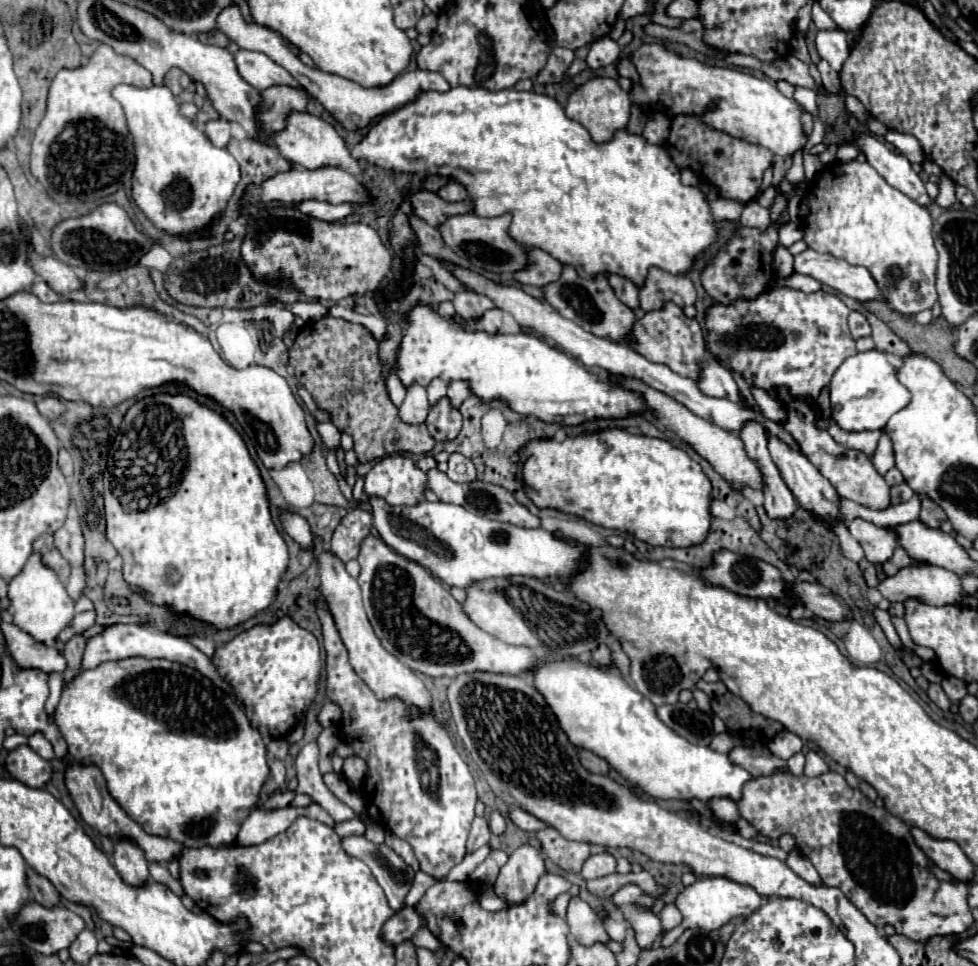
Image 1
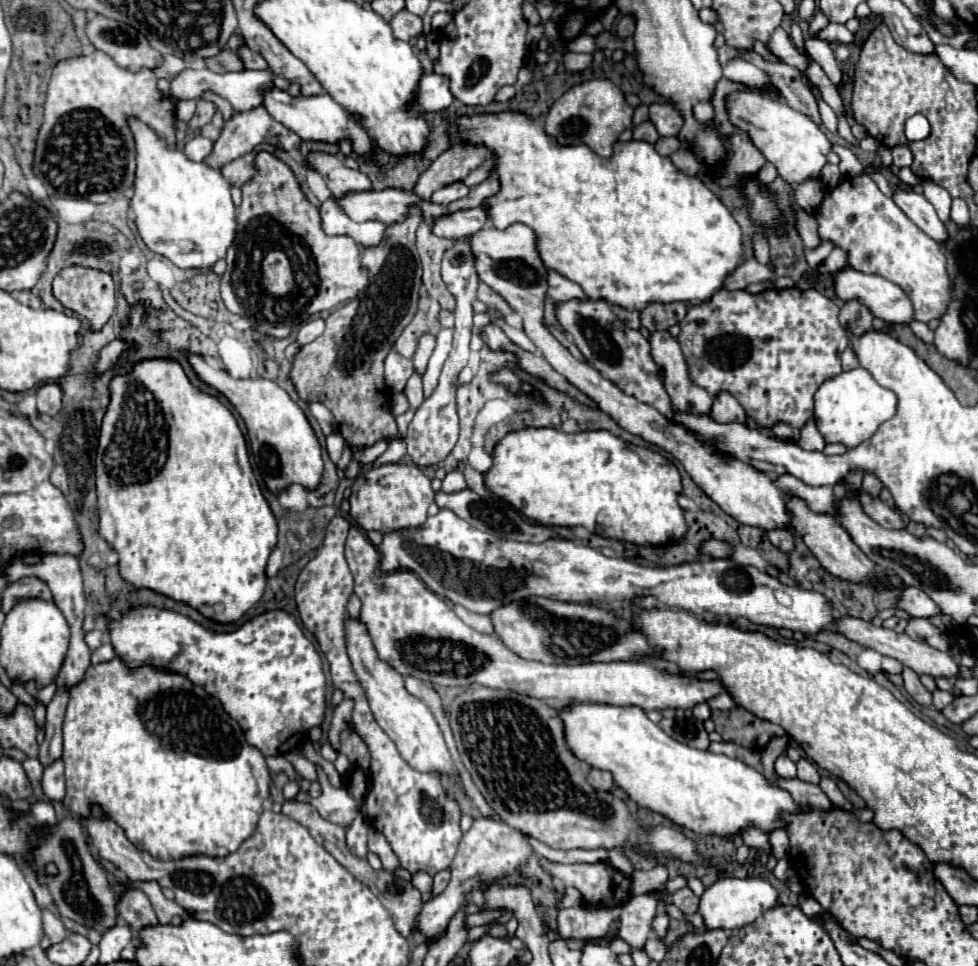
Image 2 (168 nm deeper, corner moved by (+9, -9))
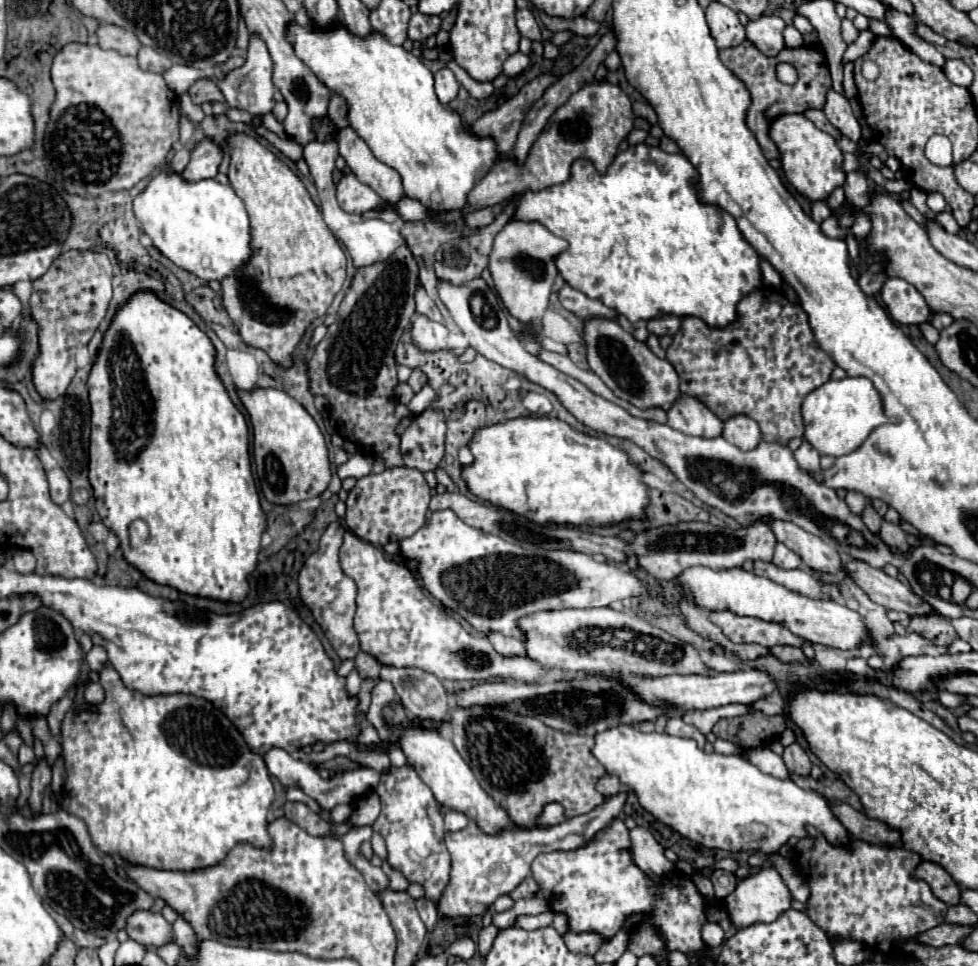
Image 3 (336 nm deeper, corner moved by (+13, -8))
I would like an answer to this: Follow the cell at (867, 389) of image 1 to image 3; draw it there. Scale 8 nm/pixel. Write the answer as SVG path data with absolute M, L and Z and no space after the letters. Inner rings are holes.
M845 377L841 381L823 383L805 397L801 415L805 423L803 439L811 443L819 451L819 455L833 457L849 455L869 437L875 427L887 421L879 393L865 377Z

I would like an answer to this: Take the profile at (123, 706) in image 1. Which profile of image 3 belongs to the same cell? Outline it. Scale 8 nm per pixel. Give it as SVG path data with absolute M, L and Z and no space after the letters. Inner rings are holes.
M107 665L101 671L99 683L103 685L103 689L107 693L105 701L99 705L99 713L97 715L93 715L89 711L75 713L71 709L63 721L63 731L61 731L63 759L65 759L65 769L67 769L69 777L65 777L61 807L67 813L71 813L71 815L75 815L87 823L91 839L103 855L117 855L129 865L141 865L141 867L151 867L151 869L197 871L197 869L213 867L215 863L221 863L227 857L227 853L239 843L251 843L253 847L271 849L271 837L267 833L267 813L269 813L269 807L273 803L275 791L273 791L273 783L269 779L269 771L265 767L263 757L249 751L249 747L245 745L239 731L233 727L233 723L219 709L215 709L205 699L197 699L195 695L147 697L147 695L141 695L137 691L131 691L123 685L119 673L111 665Z

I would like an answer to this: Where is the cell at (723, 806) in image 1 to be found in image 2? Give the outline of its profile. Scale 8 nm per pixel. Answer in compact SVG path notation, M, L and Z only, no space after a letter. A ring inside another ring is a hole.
M743 828L743 832L737 834L743 844L747 844L749 848L759 848L759 850L765 850L769 852L769 842L767 842L767 834L759 828Z

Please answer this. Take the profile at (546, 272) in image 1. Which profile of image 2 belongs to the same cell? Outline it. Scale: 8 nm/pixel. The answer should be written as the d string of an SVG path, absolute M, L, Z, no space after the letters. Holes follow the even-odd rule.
M555 270L547 272L547 282L549 282L547 298L551 298L553 302L565 302L565 300L571 300L571 298L585 298L585 292L581 290L581 286L563 278Z

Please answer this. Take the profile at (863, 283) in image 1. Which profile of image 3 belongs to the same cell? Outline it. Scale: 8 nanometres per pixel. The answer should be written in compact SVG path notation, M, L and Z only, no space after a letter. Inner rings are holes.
M889 277L881 289L881 299L889 309L889 315L903 325L925 323L931 319L931 309L925 297L905 279Z

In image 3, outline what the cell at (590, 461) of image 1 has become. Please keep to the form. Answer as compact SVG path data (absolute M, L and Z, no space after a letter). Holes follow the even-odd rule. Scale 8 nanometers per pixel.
M517 417L503 423L479 427L469 443L473 463L461 465L461 479L481 501L509 509L533 523L561 523L575 527L601 527L625 519L643 519L647 505L647 487L641 481L641 469L629 455L611 447L599 437L575 431L553 417Z

